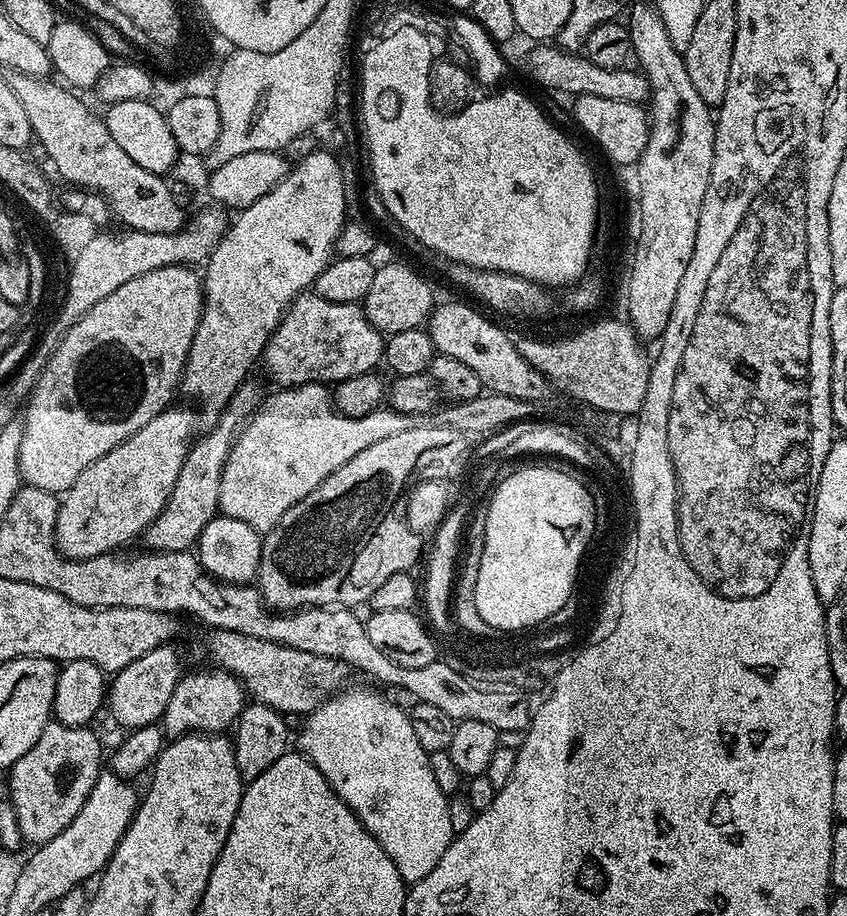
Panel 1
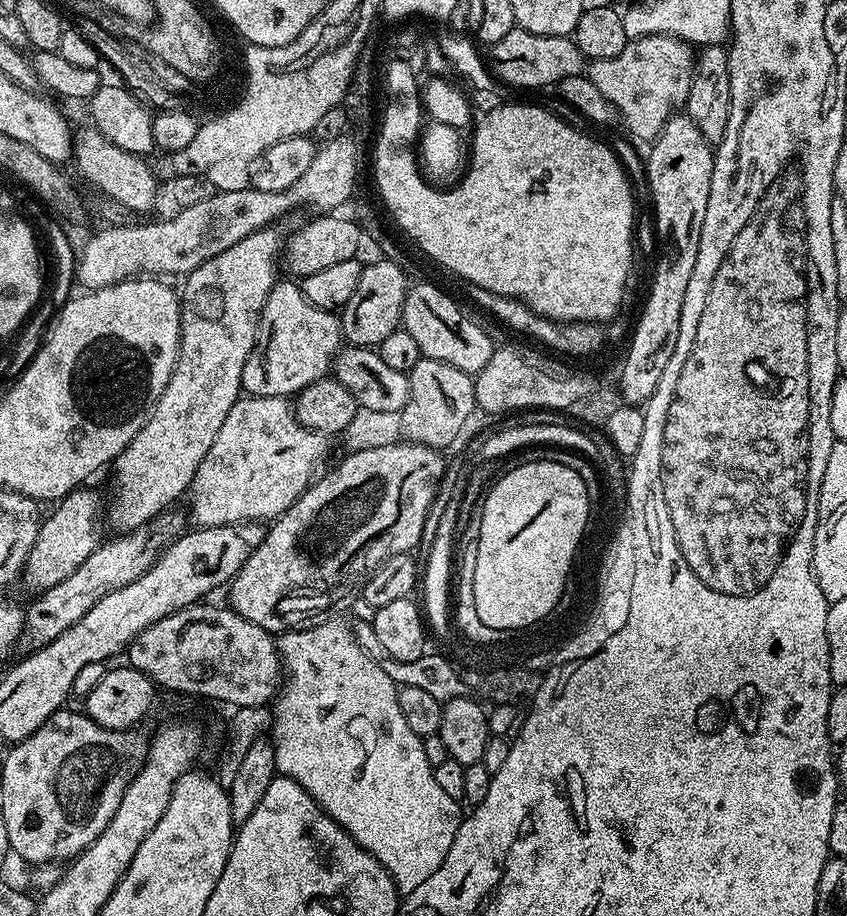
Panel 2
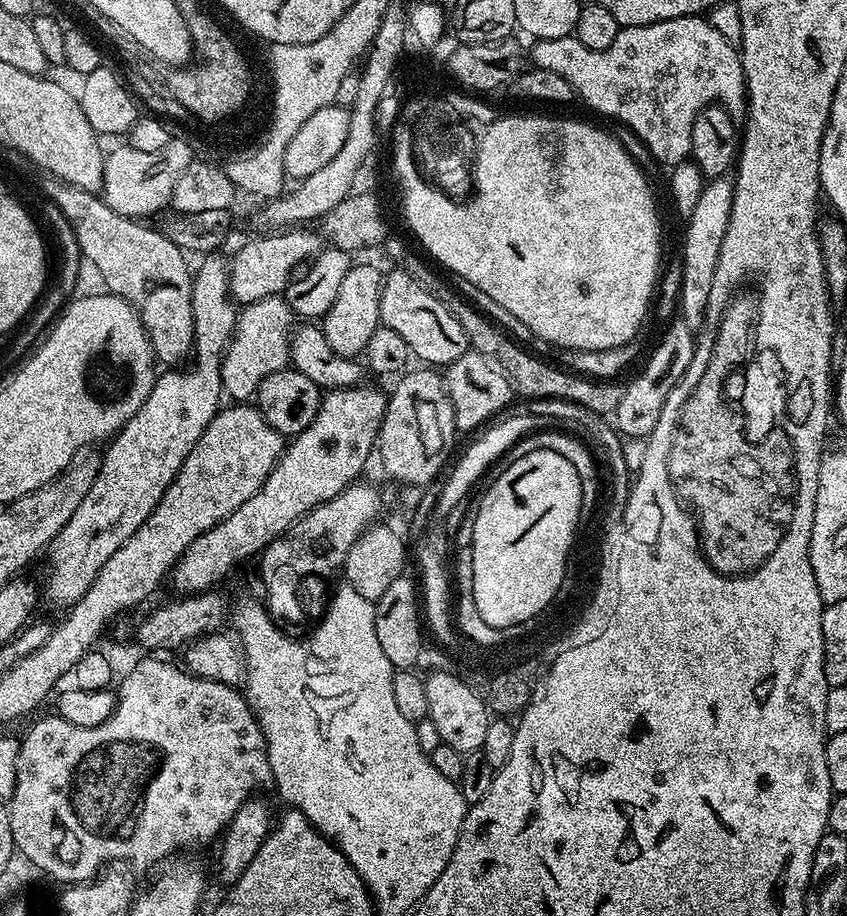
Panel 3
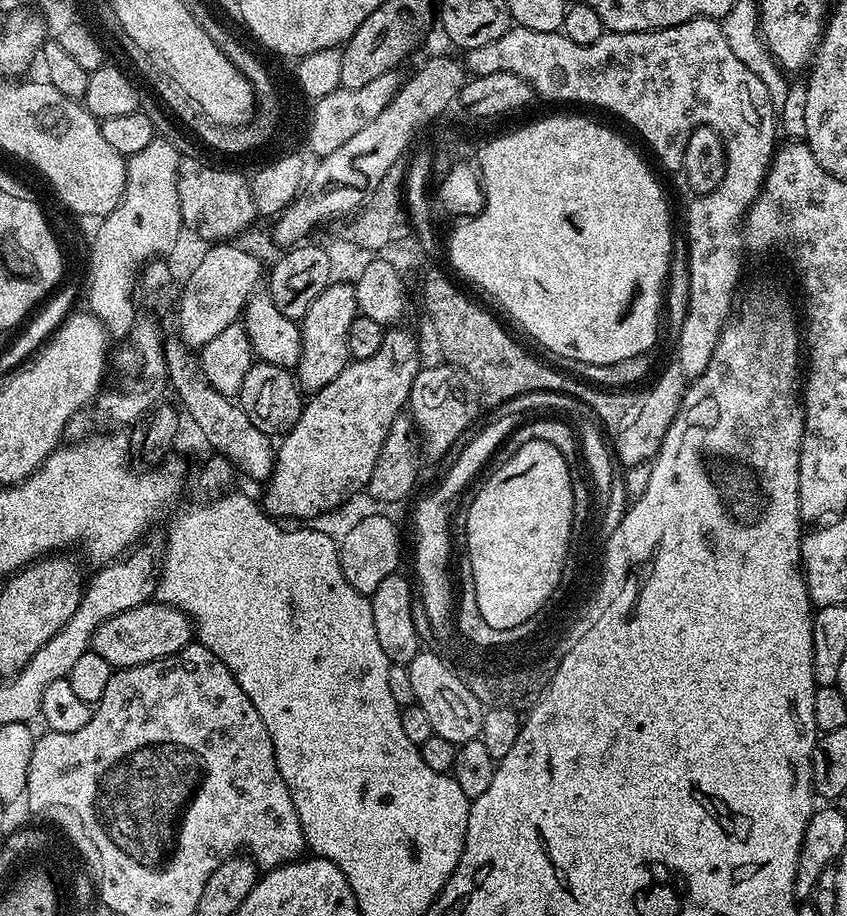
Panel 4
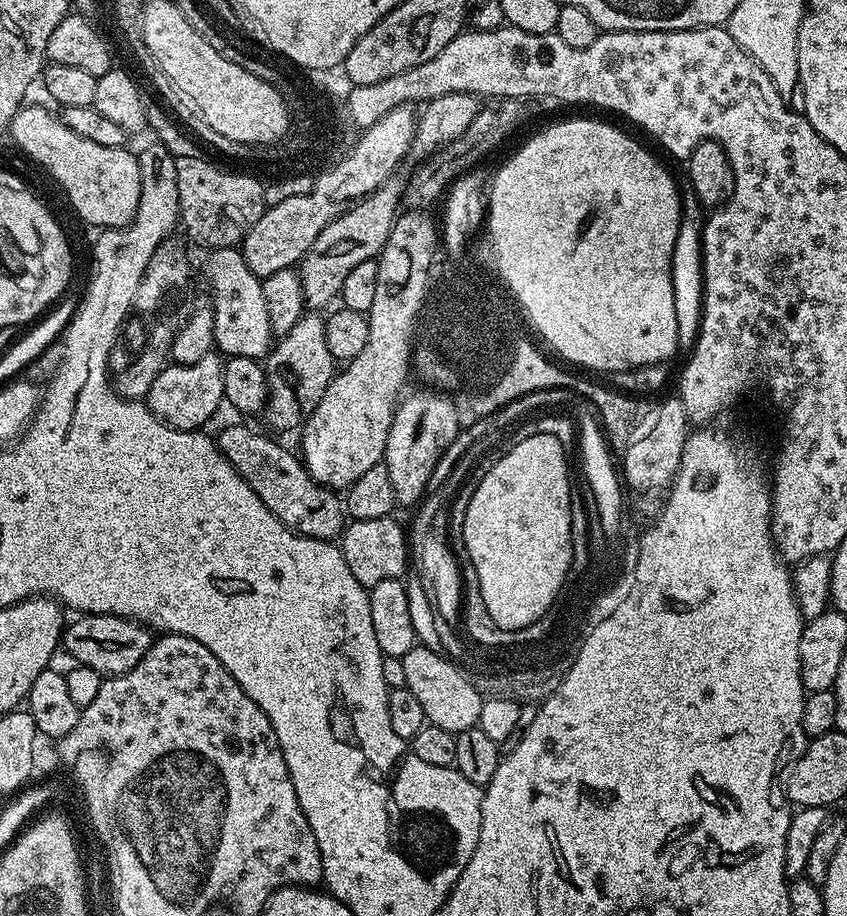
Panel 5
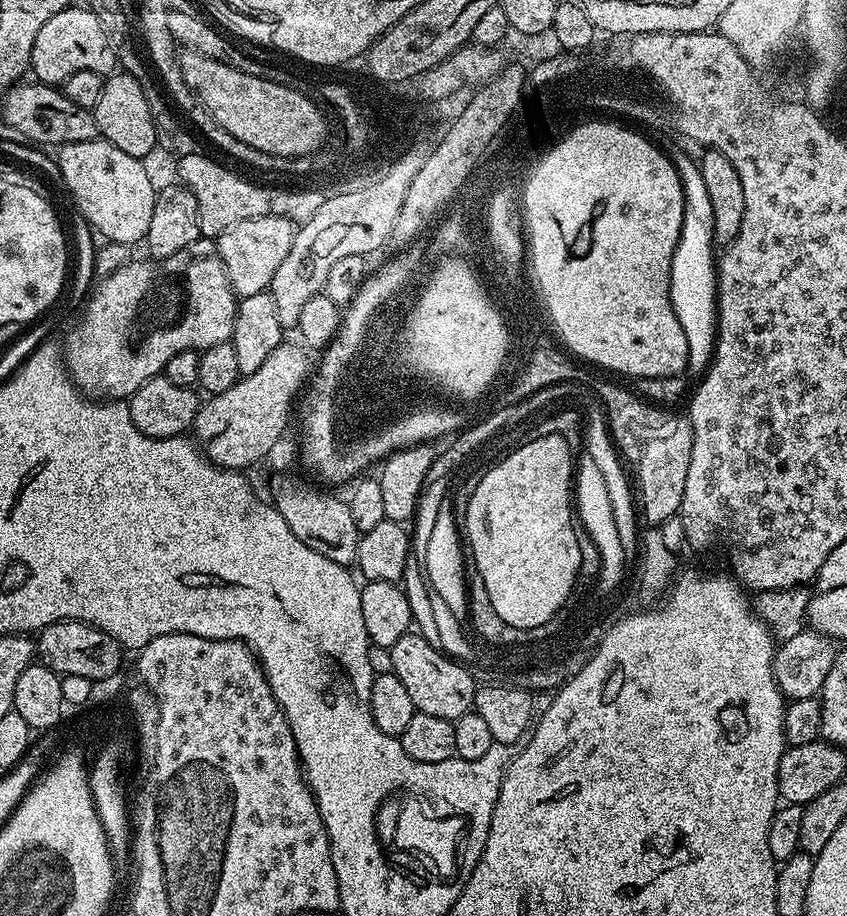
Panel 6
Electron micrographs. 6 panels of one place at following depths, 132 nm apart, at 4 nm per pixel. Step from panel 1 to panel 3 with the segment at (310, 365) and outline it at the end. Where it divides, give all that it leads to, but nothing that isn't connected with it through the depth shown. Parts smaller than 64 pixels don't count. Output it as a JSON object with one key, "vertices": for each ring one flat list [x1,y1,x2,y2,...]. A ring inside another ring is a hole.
{"vertices":[[283,295,267,296,239,309,236,330,232,333,232,340,224,351,224,361,220,364,220,383,223,391,233,396,233,401,251,401,258,386,262,386,270,374,289,367,292,320,294,313]]}

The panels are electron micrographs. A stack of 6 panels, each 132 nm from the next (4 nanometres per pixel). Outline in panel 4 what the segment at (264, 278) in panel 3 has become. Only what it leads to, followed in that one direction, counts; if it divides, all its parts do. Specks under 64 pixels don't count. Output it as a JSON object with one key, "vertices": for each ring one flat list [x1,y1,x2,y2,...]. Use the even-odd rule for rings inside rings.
{"vertices":[[216,242,204,252,204,257,197,262,192,268,192,273,184,280,184,285,180,288,180,301,176,304,176,328,178,339,181,344,193,350,199,350,206,346,206,342,210,342,210,338,222,334,222,330,226,330,226,326,237,323,241,319,244,305,248,303,248,299,252,297,252,293,257,291,259,282,262,280,262,272,260,276,260,260,252,252,247,252,244,248,239,248,236,242]]}

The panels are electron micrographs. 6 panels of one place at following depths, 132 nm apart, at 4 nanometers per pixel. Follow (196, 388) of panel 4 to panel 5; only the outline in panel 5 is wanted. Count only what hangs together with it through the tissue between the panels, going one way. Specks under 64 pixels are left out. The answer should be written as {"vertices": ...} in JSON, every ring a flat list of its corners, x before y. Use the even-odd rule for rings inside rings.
{"vertices":[[232,424,218,435,220,453,238,470,238,474,262,498,267,508,283,522,285,528,311,540,332,540,341,535,346,514,333,489,312,479,295,451,283,448,276,440,251,432,244,424]]}

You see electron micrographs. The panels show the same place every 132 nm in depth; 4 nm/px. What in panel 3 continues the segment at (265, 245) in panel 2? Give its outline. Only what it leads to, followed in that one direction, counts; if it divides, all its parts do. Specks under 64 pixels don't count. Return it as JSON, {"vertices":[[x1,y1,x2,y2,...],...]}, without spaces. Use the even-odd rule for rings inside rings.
{"vertices":[[205,255,199,261,201,262,200,269,197,267,194,272,192,282,192,309,194,310,194,361,196,360,196,365,193,368,185,367,183,370,164,370,157,375,154,386,150,390,150,398,146,398,146,402,142,402,142,410,138,410,138,414,134,414,134,418,130,418,126,422,126,426,112,437,110,443,105,447,109,448,106,450,103,449,100,458,100,473,98,474,98,478,94,478,94,486,90,486,90,491,87,492,86,498,82,498,82,506,78,506,78,510,74,510,73,516,70,517,70,522,66,522,66,526,62,526,62,530,58,530,58,534,52,539,52,543,46,549,48,573,44,576,44,584,42,580,42,596,43,599,45,596,54,607,60,608,59,610,71,608,73,604,78,602,78,598,82,598,82,594,86,594,86,590,90,590,90,582,94,582,94,578,98,578,98,570,102,570,102,566,109,560,110,554,114,554,114,550,118,550,118,546,122,546,122,542,126,542,126,538,130,538,130,534,134,534,134,530,138,530,138,526,142,526,142,522,146,522,146,518,150,518,154,506,158,506,162,494,166,494,170,482,174,482,178,470,182,470,182,462,186,462,186,454,190,454,190,450,194,450,198,438,202,438,202,434,208,429,210,422,222,407,222,401,220,401,220,396,222,397,220,364,224,361,224,351,228,348,228,344,232,340,232,333,236,330,238,308,229,296,228,291,227,276,229,261,225,257,223,260,220,256,222,255]]}

